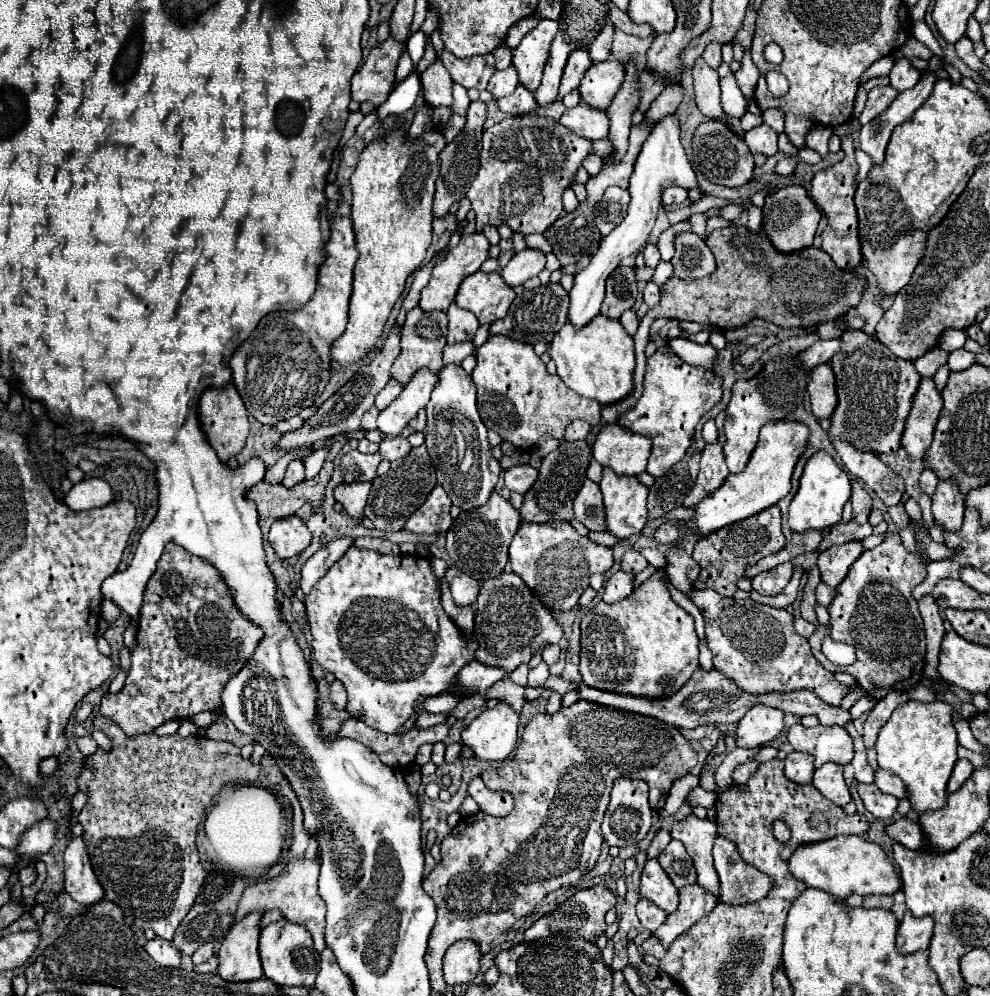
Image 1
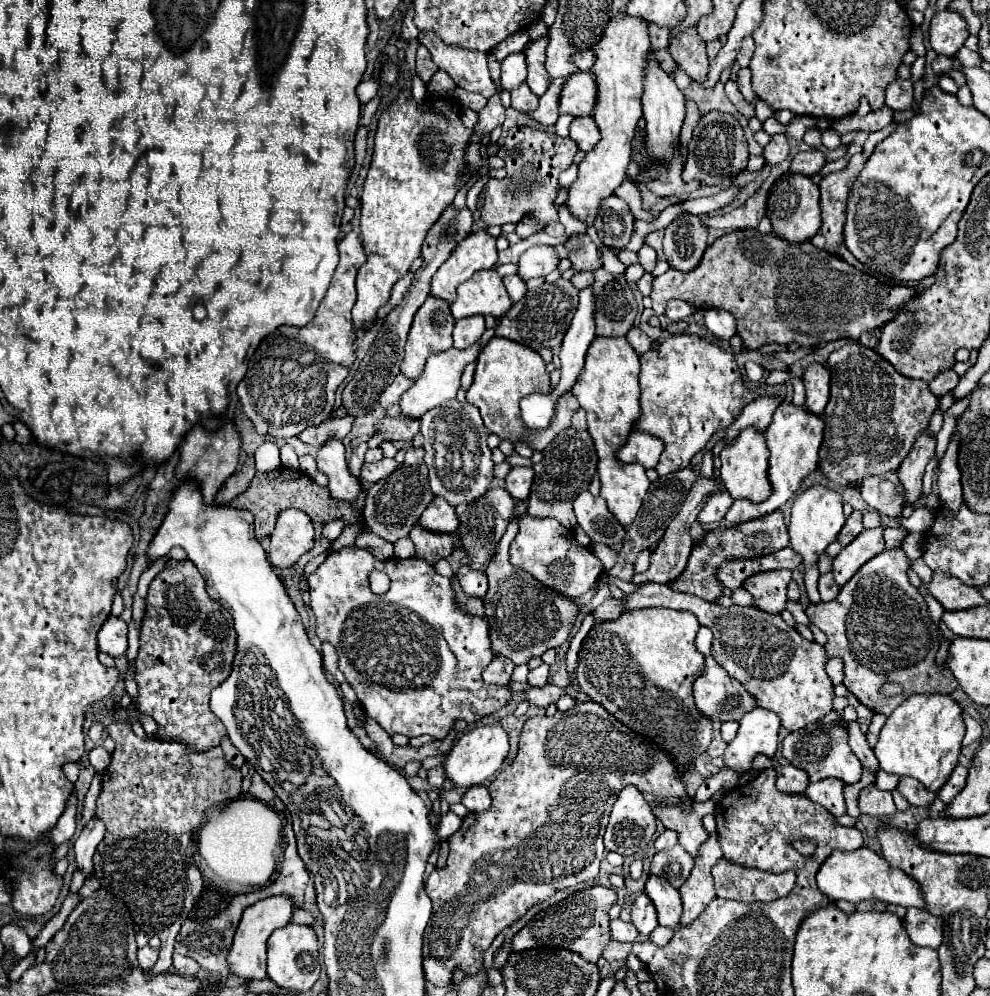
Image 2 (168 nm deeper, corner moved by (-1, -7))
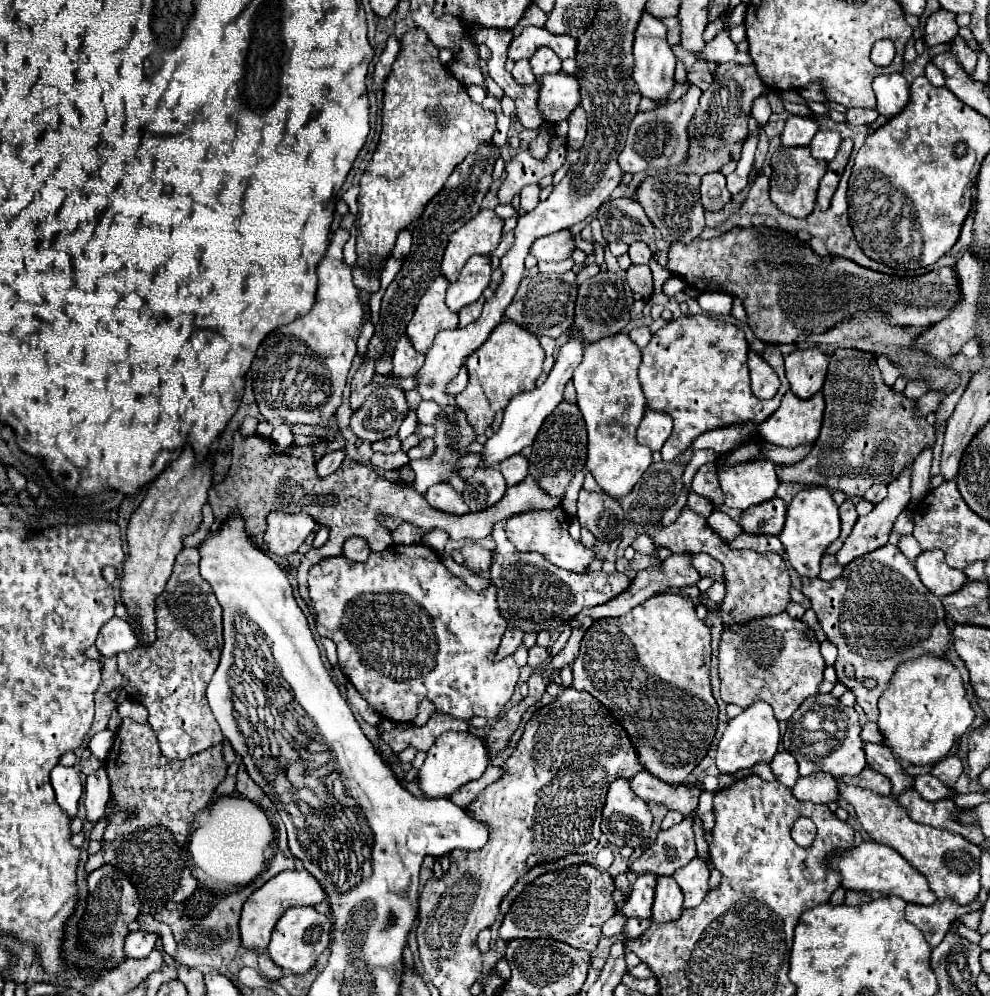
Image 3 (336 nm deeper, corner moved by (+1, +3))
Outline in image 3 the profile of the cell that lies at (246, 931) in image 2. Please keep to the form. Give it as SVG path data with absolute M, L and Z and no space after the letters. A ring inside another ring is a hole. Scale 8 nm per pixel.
M282 871L270 881L266 881L258 891L254 891L242 909L240 919L240 933L242 933L242 945L248 949L266 949L270 941L270 933L276 927L278 919L284 915L286 909L296 905L318 905L326 899L326 893L318 879L304 871Z

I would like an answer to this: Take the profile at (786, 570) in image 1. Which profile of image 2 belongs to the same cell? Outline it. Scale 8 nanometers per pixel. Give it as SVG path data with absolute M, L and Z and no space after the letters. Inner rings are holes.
M788 569L766 571L746 579L744 589L754 597L754 605L766 613L780 613L786 605L786 589L792 579Z

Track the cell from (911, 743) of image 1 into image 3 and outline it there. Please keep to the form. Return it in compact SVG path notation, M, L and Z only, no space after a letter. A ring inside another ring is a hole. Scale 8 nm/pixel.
M918 657L904 661L890 679L888 689L878 699L878 727L886 745L896 757L914 765L934 765L954 745L956 735L964 735L974 721L974 709L966 699L958 669L940 657Z

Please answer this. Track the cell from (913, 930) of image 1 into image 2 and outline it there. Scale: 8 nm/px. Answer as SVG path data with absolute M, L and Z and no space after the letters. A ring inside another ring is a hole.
M910 907L904 917L904 929L910 941L918 947L938 949L942 943L942 919L930 915L926 909Z

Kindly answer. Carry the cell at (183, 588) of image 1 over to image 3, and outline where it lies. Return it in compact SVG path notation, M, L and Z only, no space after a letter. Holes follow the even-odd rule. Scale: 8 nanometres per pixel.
M182 549L178 553L174 573L168 579L164 593L156 601L156 625L158 625L156 635L158 635L158 639L146 649L132 649L132 651L118 653L118 671L128 681L124 685L124 691L130 695L130 699L142 703L148 709L150 727L158 735L162 753L170 759L186 759L194 753L206 751L224 741L222 731L220 731L220 727L208 707L208 701L206 701L206 687L218 667L220 651L224 645L222 609L212 593L210 583L206 583L200 577L198 563L200 563L198 549Z

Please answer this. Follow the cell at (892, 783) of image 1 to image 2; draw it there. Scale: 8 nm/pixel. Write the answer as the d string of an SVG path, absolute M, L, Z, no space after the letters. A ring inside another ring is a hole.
M902 777L896 791L910 803L910 805L918 805L918 807L926 807L934 801L936 793L930 793L928 789L924 789L924 785L920 785L916 779L912 777Z

